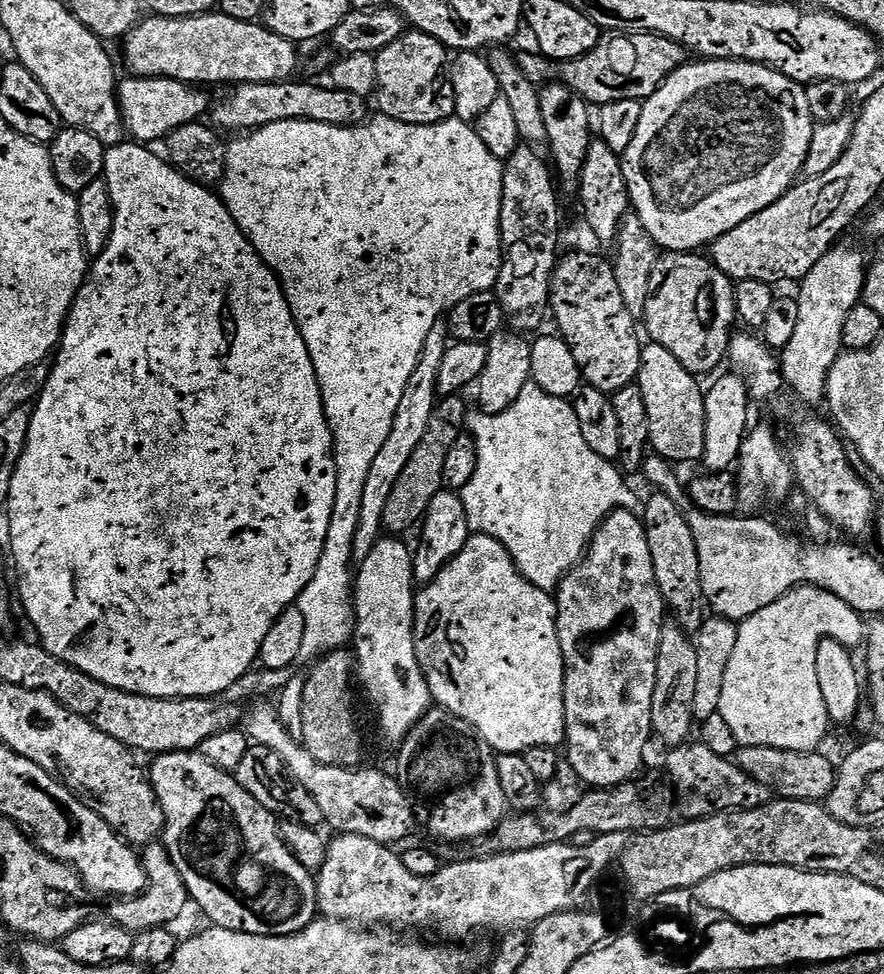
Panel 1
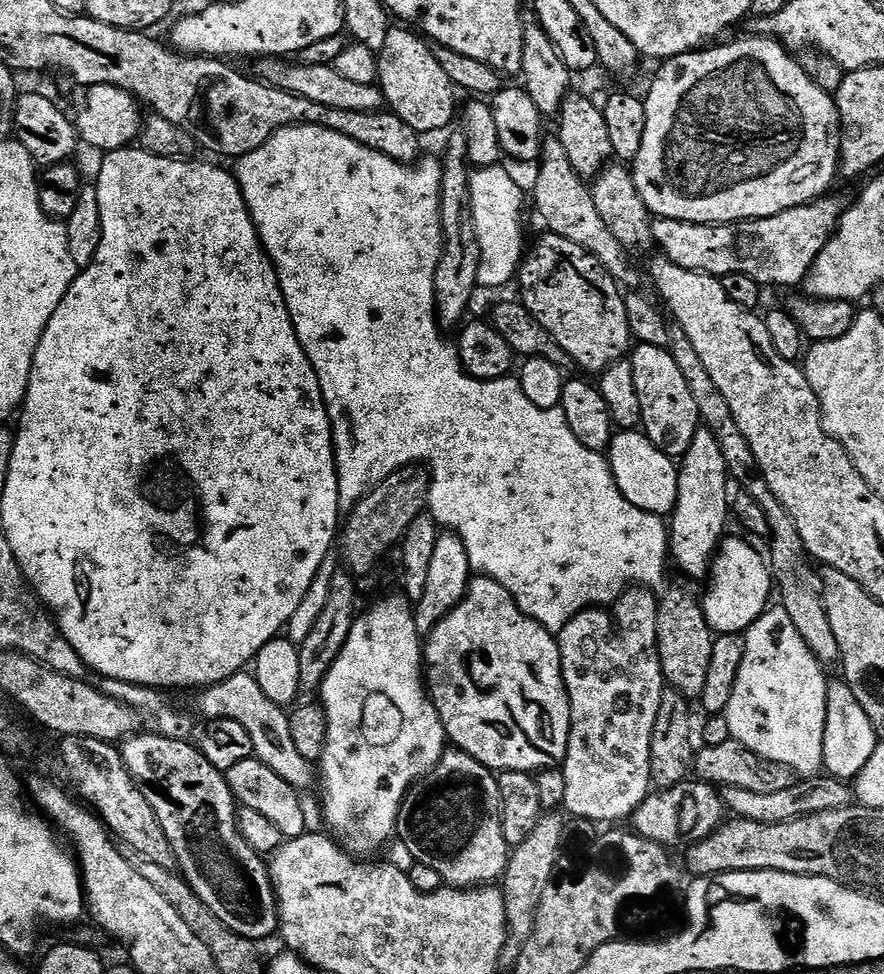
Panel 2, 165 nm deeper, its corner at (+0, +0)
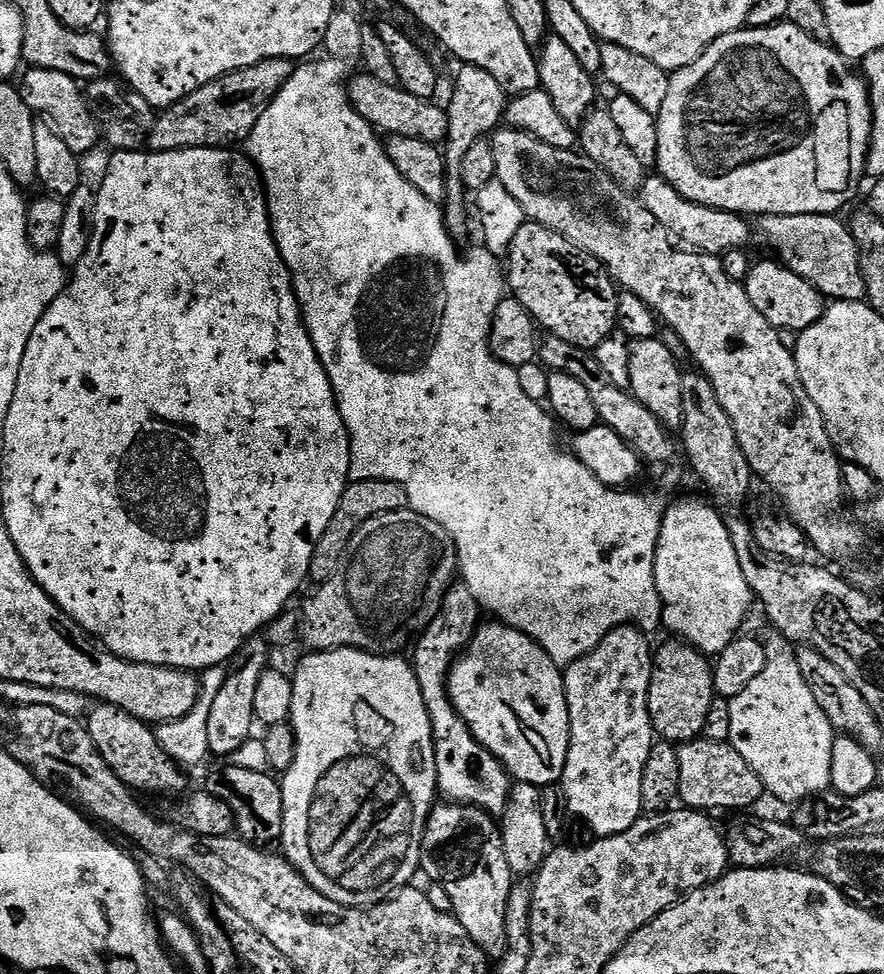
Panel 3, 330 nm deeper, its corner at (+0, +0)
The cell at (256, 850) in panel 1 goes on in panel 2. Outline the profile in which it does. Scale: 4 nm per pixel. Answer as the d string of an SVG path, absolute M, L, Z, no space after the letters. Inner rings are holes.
M133 734L123 741L122 751L128 773L140 785L144 797L150 802L158 822L162 822L162 830L166 830L166 838L170 838L170 846L174 850L174 858L179 871L185 880L234 930L247 940L263 942L267 936L276 936L280 927L280 910L276 902L276 890L272 886L269 865L261 853L256 852L244 840L238 823L238 801L230 790L225 773L215 768L199 747L188 740L171 740L155 734Z

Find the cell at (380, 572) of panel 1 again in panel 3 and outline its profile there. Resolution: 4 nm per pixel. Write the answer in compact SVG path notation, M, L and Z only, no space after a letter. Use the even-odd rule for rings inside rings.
M335 648L332 652L312 650L307 654L309 656L301 658L300 665L292 676L294 702L290 723L296 732L296 757L294 766L290 766L290 770L283 773L280 785L284 807L282 852L286 859L308 879L310 886L314 886L314 890L318 890L326 898L351 908L370 908L409 887L411 878L422 866L420 850L424 847L424 827L428 825L428 815L431 814L438 800L436 751L430 714L426 710L416 669L403 655L377 656L375 652L363 652L357 648Z

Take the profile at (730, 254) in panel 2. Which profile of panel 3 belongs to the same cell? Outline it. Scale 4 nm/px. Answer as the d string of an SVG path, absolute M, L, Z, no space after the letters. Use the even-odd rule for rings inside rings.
M659 174L649 175L645 179L638 199L646 206L646 210L650 210L650 214L654 214L654 218L658 218L658 222L669 236L701 254L722 257L728 251L747 249L748 239L753 239L753 229L745 217L690 202L682 198L682 194L675 192Z

